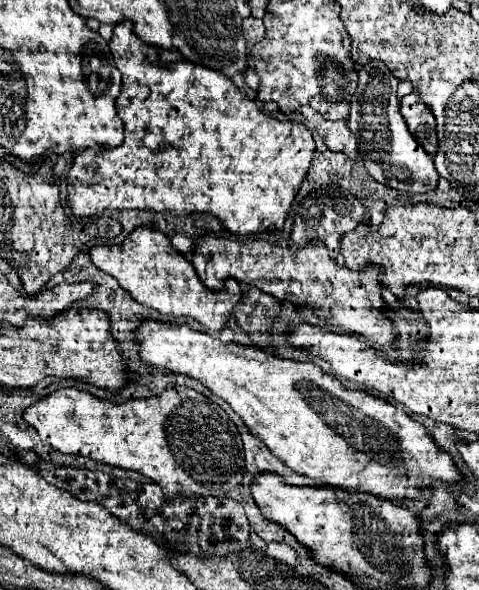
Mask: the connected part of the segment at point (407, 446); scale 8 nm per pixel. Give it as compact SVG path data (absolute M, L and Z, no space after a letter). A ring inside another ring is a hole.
M156 319L140 321L134 331L138 355L144 363L180 375L188 375L206 385L214 395L224 399L276 457L280 457L292 471L318 479L324 485L342 487L348 491L366 491L380 499L398 501L404 497L416 499L418 489L432 487L438 479L456 483L462 475L456 471L450 453L440 451L430 433L400 407L390 405L374 395L344 387L336 377L324 373L314 363L298 363L286 357L270 355L258 347L240 343L222 343L208 333L198 333L186 323L162 323Z

